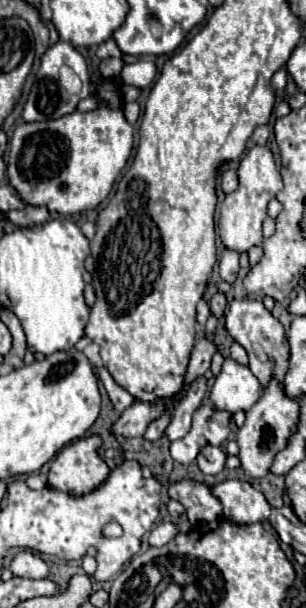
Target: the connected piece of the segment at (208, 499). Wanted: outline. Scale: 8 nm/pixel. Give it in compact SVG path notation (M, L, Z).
M182 481L168 487L170 497L180 501L186 507L190 523L198 525L198 523L222 519L222 505L210 493L210 489L200 487L200 485L196 485L196 487L190 487L190 485L194 485L194 483L184 483L184 491L182 491Z

